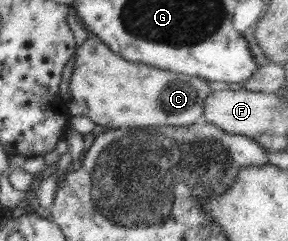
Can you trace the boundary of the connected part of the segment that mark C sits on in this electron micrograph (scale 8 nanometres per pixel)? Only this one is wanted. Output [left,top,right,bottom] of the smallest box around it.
[70,34,212,129]

